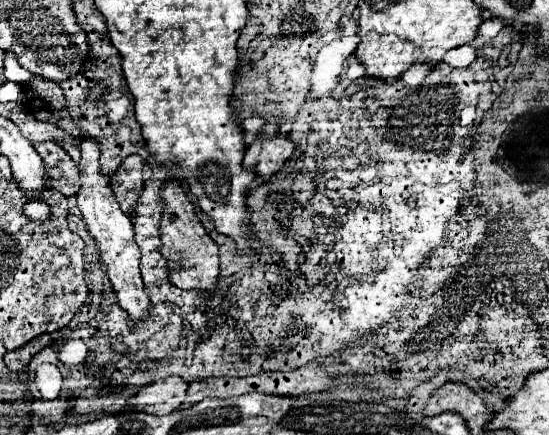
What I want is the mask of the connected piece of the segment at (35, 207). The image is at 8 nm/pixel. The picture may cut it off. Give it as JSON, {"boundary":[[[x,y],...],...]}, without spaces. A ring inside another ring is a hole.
{"boundary":[[[30,201],[24,205],[24,213],[34,221],[44,221],[50,217],[50,207],[42,201]]]}

